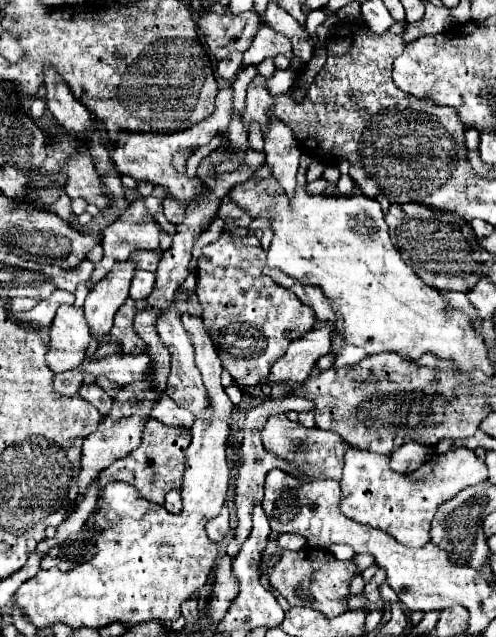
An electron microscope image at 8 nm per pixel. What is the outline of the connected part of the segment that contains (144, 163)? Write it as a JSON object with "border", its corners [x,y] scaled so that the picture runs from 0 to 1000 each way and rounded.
{"border":[[[458,135],[450,141],[442,141],[438,157],[433,157],[433,173],[421,185],[389,195],[377,204],[361,204],[361,207],[337,207],[337,210],[317,210],[317,207],[300,207],[300,210],[268,210],[268,207],[248,207],[240,214],[236,223],[220,223],[212,201],[204,198],[204,192],[196,192],[196,201],[204,204],[204,220],[220,229],[220,242],[228,242],[228,254],[236,254],[236,270],[240,273],[256,273],[268,276],[272,283],[300,283],[308,289],[325,289],[337,292],[345,298],[345,308],[365,314],[365,317],[385,317],[397,314],[417,292],[405,286],[405,279],[393,273],[389,279],[381,279],[377,273],[361,273],[349,264],[349,245],[361,239],[393,239],[401,229],[421,226],[438,210],[446,214],[446,232],[454,232],[458,223],[458,201],[466,192],[466,176],[470,176],[470,138]]]}

